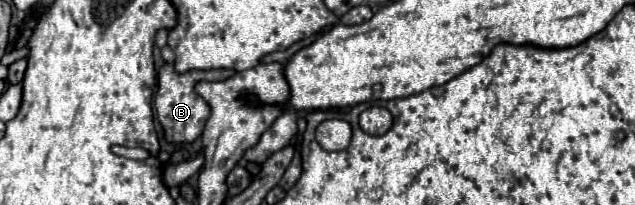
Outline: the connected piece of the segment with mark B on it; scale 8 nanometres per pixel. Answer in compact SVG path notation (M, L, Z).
M161 69L161 83L157 87L157 95L155 95L155 109L157 109L157 117L165 129L165 137L169 143L193 143L197 137L201 137L203 125L209 117L209 105L205 103L203 97L199 97L193 89L193 85L197 81L219 81L219 79L227 79L233 75L233 71L223 71L223 69L215 69L215 71L187 71L183 75L175 73L173 69Z

